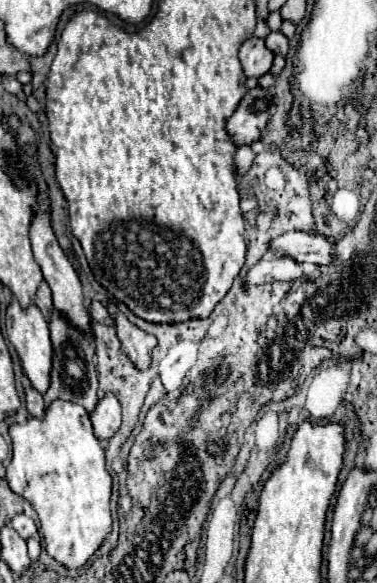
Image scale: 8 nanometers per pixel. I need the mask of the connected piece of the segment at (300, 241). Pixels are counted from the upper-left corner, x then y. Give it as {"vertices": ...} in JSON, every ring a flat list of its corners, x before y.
{"vertices":[[301,231,285,233,271,241,271,251,287,253,297,263,315,263,315,265,331,265,335,263,333,243,323,235,311,235]]}

